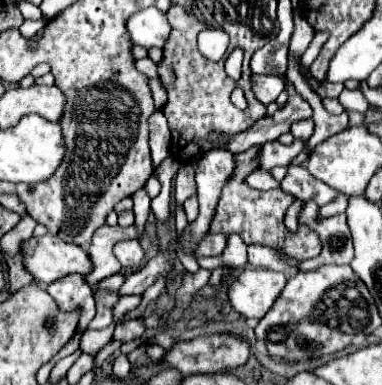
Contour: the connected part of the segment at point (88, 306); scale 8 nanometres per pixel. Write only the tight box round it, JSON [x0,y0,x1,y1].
[47,275,95,329]

